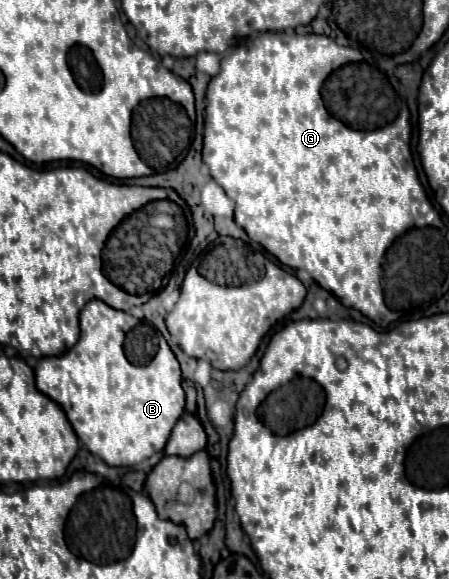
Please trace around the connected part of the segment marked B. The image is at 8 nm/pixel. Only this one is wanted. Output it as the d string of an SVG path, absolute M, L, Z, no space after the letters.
M90 300L80 312L80 340L64 356L40 358L36 366L38 390L64 408L76 436L94 456L100 456L108 466L134 466L162 450L166 446L168 434L172 432L172 426L184 412L182 374L174 352L170 350L164 336L146 322L144 332L140 330L140 334L130 340L128 336L136 332L136 324L140 326L142 322L122 310L110 308L102 300Z

